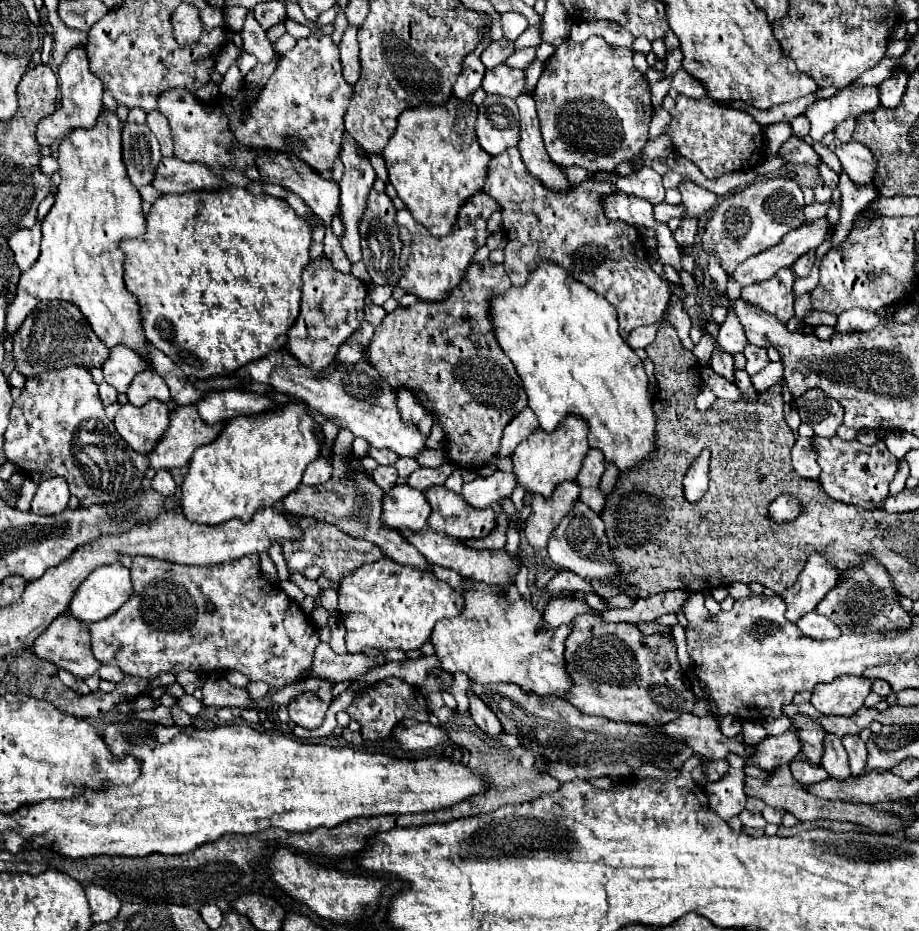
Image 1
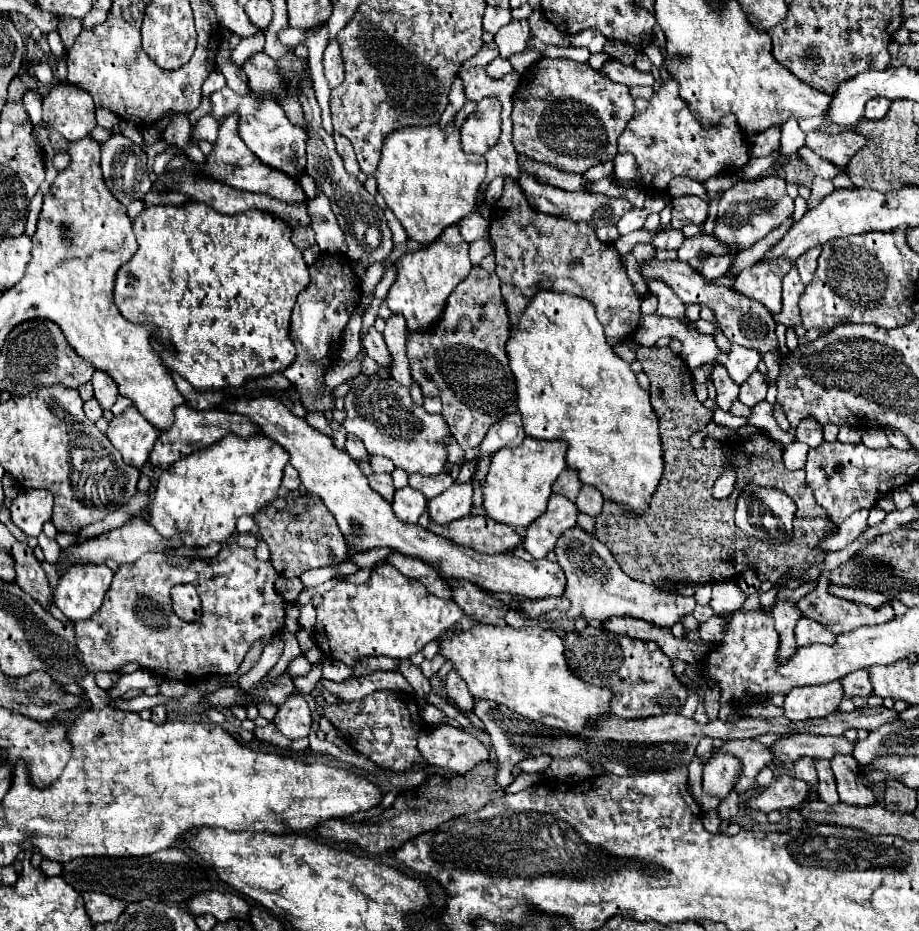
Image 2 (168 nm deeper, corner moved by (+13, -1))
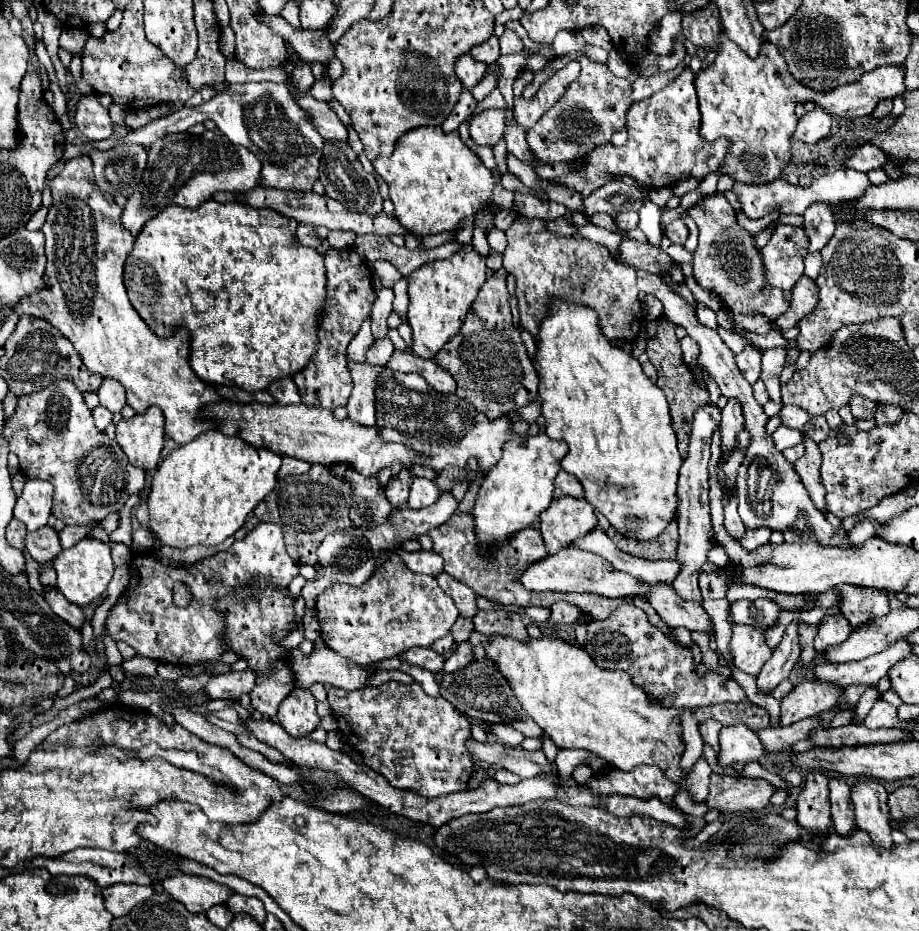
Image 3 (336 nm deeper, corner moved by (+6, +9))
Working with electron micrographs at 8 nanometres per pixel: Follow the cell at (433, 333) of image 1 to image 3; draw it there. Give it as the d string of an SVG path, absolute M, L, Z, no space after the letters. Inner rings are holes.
M506 270L490 274L474 300L462 330L438 352L436 364L446 368L456 384L456 394L486 412L486 416L502 416L530 404L538 396L538 374L528 358L520 330L512 324L510 296L506 290Z

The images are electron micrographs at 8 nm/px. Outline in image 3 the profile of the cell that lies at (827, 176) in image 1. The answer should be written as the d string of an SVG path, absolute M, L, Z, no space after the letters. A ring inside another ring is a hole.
M812 204L806 212L804 212L804 230L810 238L810 252L820 252L828 240L832 238L834 230L836 230L836 220L834 214L830 210L830 206L826 204Z

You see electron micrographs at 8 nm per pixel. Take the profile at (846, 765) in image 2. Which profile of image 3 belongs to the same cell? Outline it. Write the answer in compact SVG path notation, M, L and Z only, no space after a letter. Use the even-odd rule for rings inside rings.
M856 782L852 788L856 826L882 848L892 848L892 826L886 790L878 782Z

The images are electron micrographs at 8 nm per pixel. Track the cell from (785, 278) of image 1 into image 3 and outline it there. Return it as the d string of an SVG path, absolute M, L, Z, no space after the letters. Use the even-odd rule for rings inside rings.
M778 224L770 242L762 248L768 284L790 290L804 274L806 254L808 236L804 228Z

